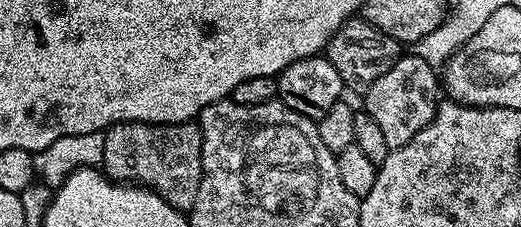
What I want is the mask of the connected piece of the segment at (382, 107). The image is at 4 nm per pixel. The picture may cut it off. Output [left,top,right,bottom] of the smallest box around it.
[365,54,441,150]

